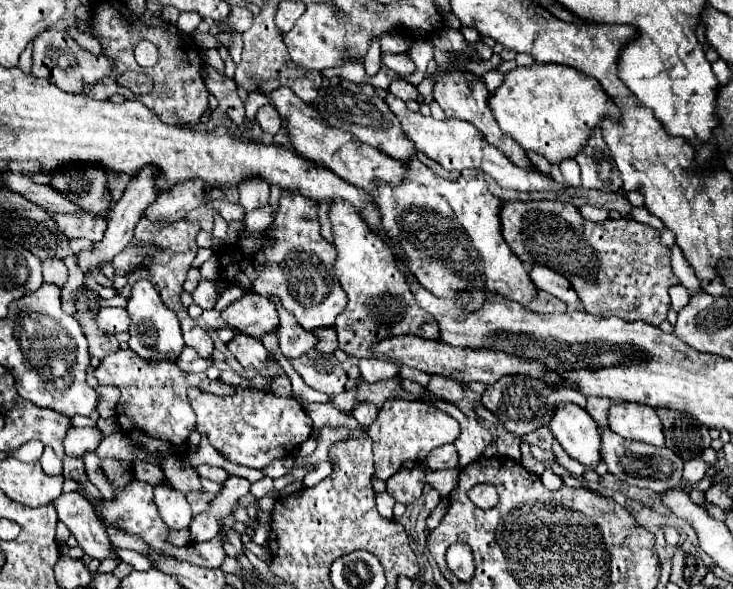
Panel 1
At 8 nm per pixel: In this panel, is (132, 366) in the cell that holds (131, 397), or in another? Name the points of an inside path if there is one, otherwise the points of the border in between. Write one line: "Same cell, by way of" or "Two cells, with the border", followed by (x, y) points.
Same cell, by way of (143, 392)

